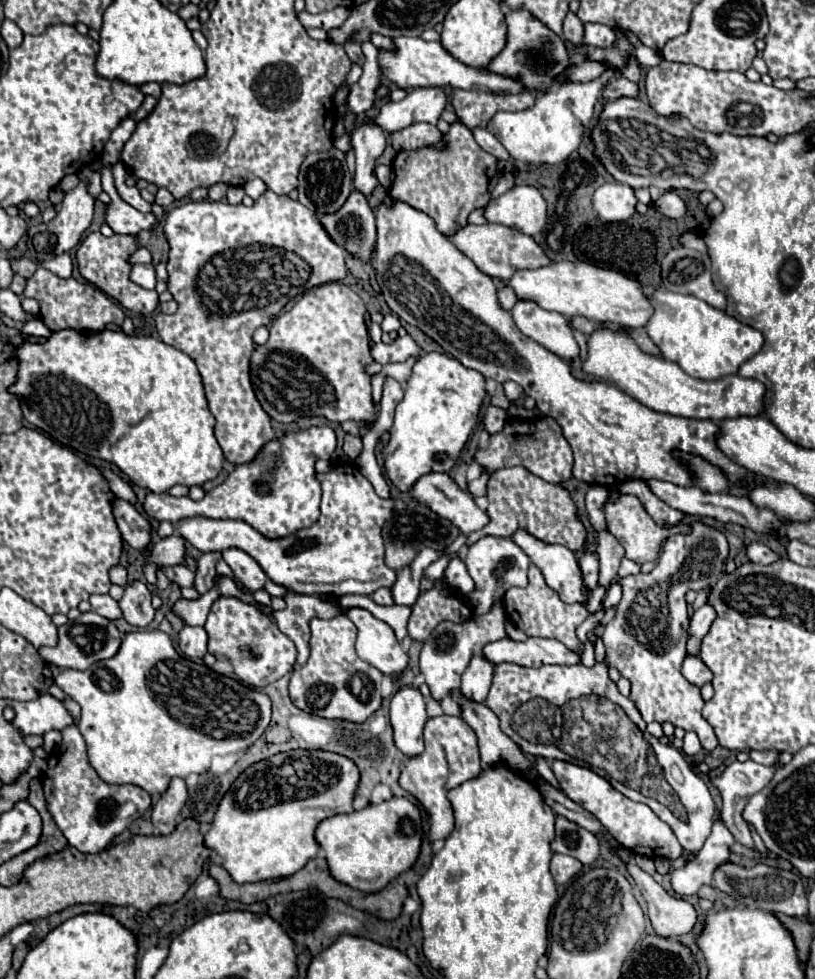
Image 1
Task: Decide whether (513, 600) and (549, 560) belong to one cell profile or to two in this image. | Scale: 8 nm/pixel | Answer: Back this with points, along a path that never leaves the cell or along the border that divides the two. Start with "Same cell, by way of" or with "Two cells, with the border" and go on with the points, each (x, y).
Two cells, with the border (531, 564), (536, 565), (542, 571), (548, 587), (558, 594), (562, 603), (585, 605)

